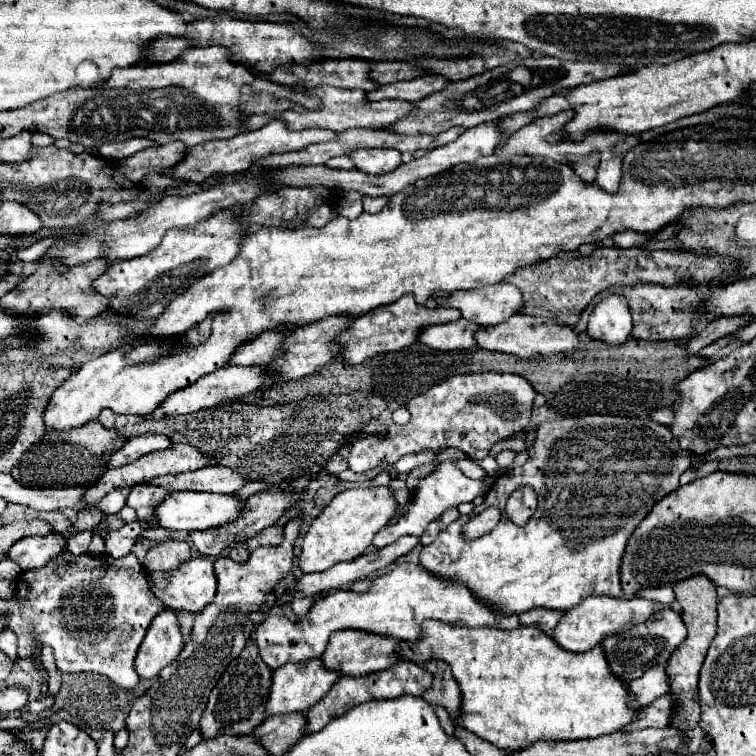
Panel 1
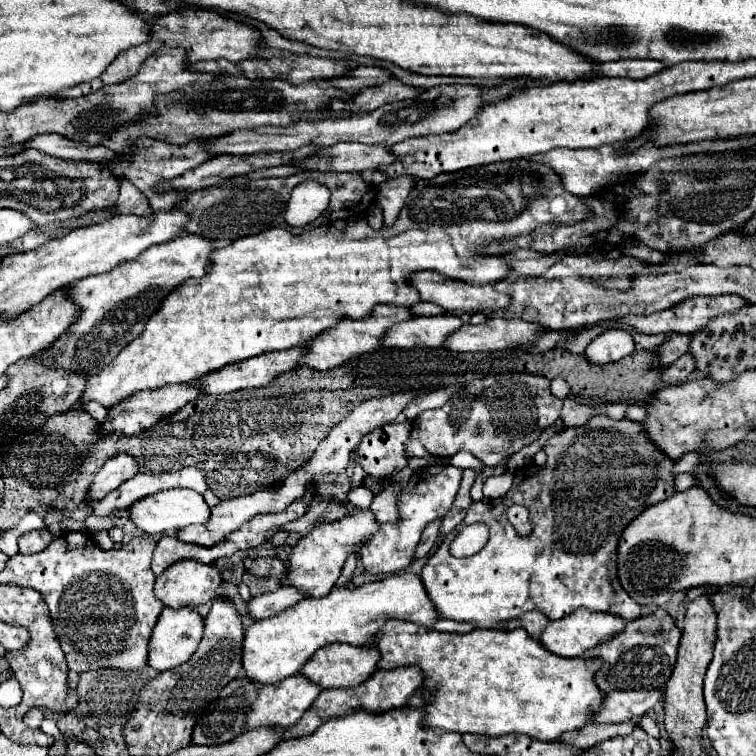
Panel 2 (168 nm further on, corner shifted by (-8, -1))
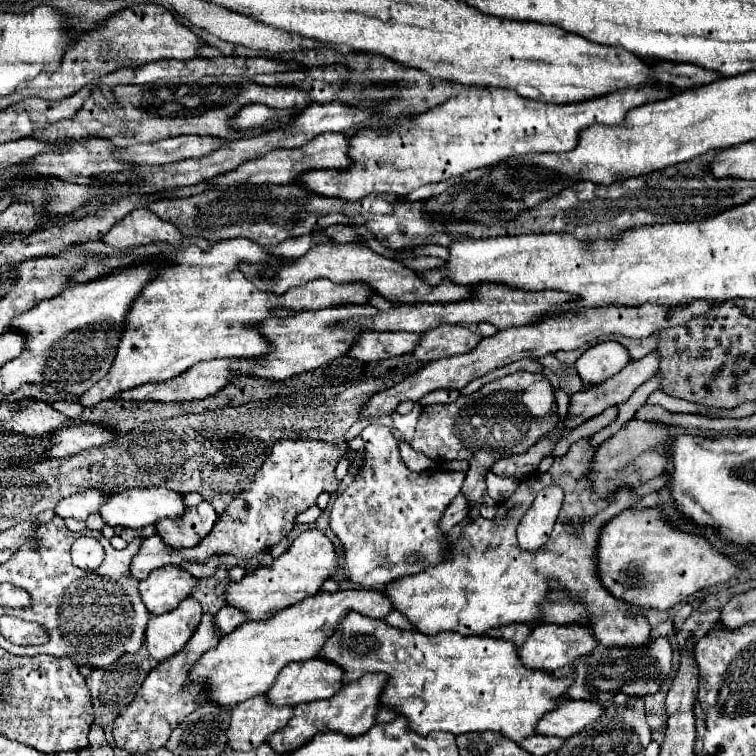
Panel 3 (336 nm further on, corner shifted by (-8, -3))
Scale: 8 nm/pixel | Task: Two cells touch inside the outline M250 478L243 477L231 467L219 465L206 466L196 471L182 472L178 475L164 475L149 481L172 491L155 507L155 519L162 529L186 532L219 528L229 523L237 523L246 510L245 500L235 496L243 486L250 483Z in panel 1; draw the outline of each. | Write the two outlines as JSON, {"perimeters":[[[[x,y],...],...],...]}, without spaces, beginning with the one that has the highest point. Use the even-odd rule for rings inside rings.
{"perimeters":[[[[219,465],[206,466],[178,475],[159,476],[149,481],[151,484],[166,488],[167,491],[202,491],[224,494],[238,492],[250,482],[250,478],[243,477],[235,469]]],[[[172,491],[155,507],[155,519],[162,529],[186,532],[219,528],[229,523],[237,523],[246,510],[245,500],[234,494],[202,491]]]]}

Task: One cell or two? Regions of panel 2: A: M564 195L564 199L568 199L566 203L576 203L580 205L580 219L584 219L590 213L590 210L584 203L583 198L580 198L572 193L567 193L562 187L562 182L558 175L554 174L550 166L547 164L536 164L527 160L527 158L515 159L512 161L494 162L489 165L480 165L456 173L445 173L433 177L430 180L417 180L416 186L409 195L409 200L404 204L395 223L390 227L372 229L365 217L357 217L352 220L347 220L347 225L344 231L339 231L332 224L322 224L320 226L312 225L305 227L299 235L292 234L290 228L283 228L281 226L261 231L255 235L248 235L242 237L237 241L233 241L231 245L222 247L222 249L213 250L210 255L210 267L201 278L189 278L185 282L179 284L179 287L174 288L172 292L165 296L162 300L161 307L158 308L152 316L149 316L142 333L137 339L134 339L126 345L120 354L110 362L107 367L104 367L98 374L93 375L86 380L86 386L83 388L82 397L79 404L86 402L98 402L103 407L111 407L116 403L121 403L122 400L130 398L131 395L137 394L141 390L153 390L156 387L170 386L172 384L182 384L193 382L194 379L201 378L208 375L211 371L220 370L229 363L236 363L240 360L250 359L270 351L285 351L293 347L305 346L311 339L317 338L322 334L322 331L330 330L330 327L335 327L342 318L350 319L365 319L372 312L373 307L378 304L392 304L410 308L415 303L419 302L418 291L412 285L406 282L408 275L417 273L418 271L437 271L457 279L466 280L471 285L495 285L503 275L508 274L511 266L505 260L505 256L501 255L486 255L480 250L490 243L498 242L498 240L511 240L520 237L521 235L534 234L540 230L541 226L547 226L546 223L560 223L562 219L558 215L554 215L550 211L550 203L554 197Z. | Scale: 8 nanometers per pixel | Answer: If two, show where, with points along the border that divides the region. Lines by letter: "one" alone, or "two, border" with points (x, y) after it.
A: one

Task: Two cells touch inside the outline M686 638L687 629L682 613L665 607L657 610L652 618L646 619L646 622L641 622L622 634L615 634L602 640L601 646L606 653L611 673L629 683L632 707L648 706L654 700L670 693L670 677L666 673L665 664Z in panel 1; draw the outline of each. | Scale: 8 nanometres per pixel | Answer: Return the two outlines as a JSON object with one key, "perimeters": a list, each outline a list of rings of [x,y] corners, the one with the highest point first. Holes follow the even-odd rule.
{"perimeters":[[[[670,607],[657,610],[656,614],[646,622],[635,625],[622,634],[615,634],[604,638],[601,646],[606,653],[607,663],[610,665],[611,673],[622,681],[630,683],[634,679],[644,675],[646,670],[656,665],[665,665],[672,653],[676,651],[687,638],[687,629],[682,613],[676,612]]],[[[665,665],[650,667],[644,675],[630,681],[632,707],[645,707],[661,696],[670,693],[670,677]]]]}

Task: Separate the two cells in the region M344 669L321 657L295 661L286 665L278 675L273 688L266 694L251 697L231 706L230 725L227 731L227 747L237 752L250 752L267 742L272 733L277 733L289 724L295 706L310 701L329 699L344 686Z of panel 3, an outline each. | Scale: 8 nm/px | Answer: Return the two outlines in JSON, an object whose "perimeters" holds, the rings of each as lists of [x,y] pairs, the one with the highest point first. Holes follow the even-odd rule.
{"perimeters":[[[[316,657],[286,665],[278,675],[273,688],[266,693],[266,697],[276,706],[297,706],[310,701],[329,699],[338,693],[344,684],[344,669],[340,665]]],[[[266,694],[251,697],[242,703],[231,706],[230,725],[227,731],[227,747],[237,752],[250,752],[267,742],[272,733],[277,733],[289,724],[295,706],[276,706]]]]}

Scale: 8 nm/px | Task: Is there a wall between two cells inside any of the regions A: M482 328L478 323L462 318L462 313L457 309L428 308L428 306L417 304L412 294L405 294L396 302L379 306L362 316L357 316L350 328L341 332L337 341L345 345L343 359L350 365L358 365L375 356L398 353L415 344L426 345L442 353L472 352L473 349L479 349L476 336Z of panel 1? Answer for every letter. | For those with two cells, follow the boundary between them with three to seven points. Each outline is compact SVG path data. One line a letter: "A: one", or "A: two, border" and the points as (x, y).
A: two, border (461, 318), (444, 323), (426, 325), (419, 334), (418, 341), (420, 343)

